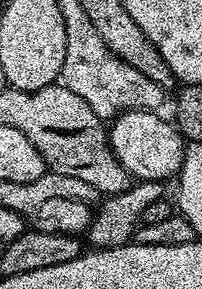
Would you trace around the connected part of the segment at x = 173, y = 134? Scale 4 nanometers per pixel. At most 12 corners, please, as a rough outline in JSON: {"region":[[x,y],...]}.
{"region":[[156,111],[108,125],[115,158],[138,181],[168,181],[186,141]]}

